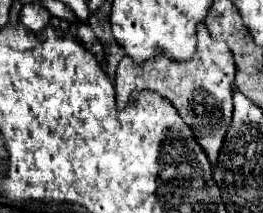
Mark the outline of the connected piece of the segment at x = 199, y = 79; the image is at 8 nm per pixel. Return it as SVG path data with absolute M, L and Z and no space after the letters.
M200 24L198 26L198 50L196 50L194 58L188 60L186 64L174 64L174 60L154 60L154 64L146 64L146 68L138 68L138 66L130 66L128 58L122 58L122 62L118 64L118 70L116 70L116 80L114 80L114 84L116 84L116 106L118 106L118 110L124 110L124 106L128 104L128 98L132 96L132 92L150 90L150 92L160 94L162 98L166 98L170 104L176 106L178 114L190 126L196 142L202 146L202 150L208 156L210 164L216 166L220 150L222 150L222 144L224 144L224 136L226 136L226 132L228 132L228 128L232 124L234 72L236 72L234 58L230 56L230 48L226 48L226 42L222 42L222 40L216 42L206 32L206 26Z

